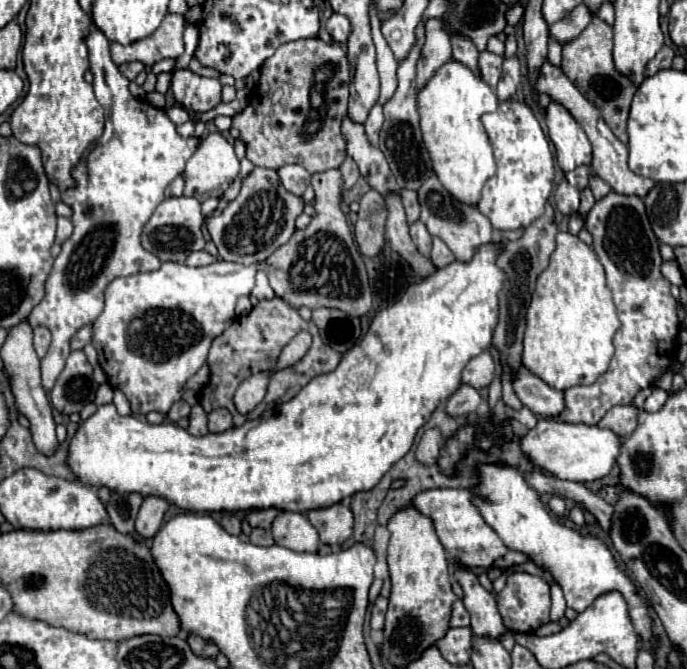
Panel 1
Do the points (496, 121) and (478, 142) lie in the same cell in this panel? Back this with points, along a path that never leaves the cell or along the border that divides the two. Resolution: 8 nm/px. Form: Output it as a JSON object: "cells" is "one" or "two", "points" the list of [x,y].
{"cells":"two","points":[[486,181],[496,174],[497,163],[495,162],[492,144],[482,123],[482,117],[486,113],[495,111],[498,108],[499,102]]}

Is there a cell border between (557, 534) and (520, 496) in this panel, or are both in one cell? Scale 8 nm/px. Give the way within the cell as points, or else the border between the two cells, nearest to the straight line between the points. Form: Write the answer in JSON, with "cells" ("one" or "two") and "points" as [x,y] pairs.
{"cells":"one","points":[[535,517]]}

